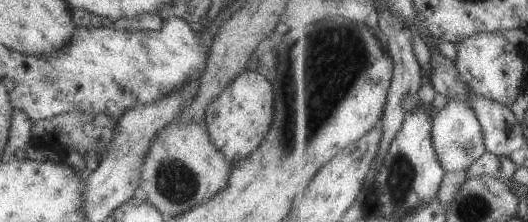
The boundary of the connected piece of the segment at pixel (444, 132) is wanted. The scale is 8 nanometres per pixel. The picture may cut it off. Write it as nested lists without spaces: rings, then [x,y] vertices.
[[[449,99],[445,107],[435,113],[435,118],[434,142],[438,158],[448,172],[467,171],[489,152],[483,124],[469,99]]]

